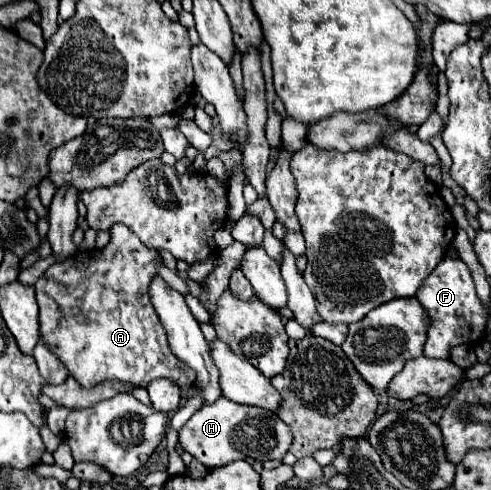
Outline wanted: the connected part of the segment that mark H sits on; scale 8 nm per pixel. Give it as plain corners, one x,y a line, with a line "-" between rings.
219,397
217,403
203,405
199,411
195,411
195,415
181,429
179,443
207,469
213,469
235,459
243,459
247,463
283,459
293,443
293,433
289,427
285,427
279,415
273,415
267,409
239,405
225,397

